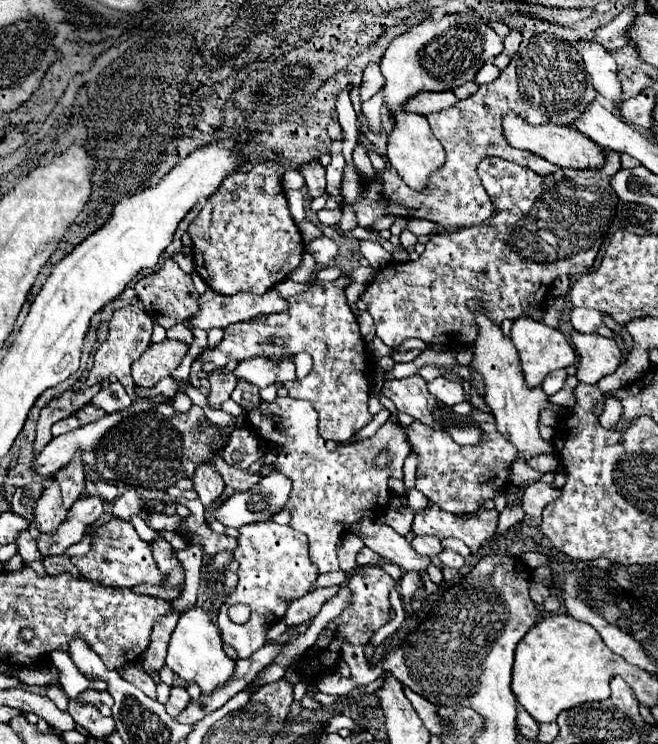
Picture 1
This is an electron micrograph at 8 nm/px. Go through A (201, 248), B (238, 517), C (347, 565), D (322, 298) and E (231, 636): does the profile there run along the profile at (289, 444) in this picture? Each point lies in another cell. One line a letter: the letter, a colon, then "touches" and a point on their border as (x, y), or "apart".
A: apart
B: touches (291, 485)
C: touches (337, 551)
D: touches (315, 412)
E: touches (308, 546)

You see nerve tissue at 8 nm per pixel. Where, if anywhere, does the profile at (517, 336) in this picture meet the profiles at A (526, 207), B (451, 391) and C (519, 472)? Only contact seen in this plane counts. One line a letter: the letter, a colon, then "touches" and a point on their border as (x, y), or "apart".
A: touches (527, 316)
B: apart
C: touches (521, 365)

